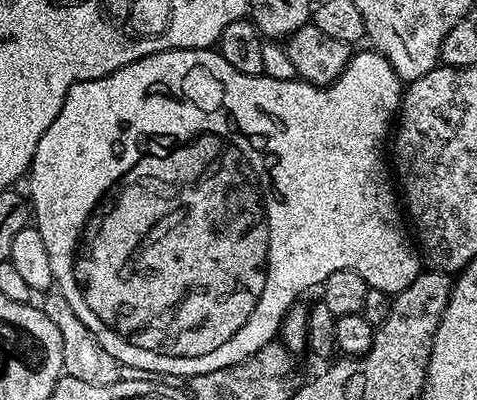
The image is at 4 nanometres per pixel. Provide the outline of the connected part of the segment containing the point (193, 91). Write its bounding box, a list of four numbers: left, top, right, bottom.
[27,48,422,380]

